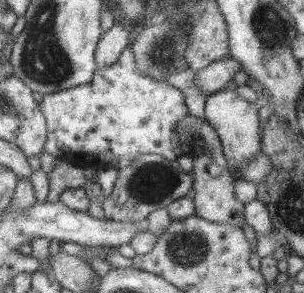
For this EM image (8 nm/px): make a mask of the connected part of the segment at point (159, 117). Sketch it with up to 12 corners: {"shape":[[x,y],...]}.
{"shape":[[130,46],[47,94],[45,151],[118,170],[184,155],[184,92]]}

